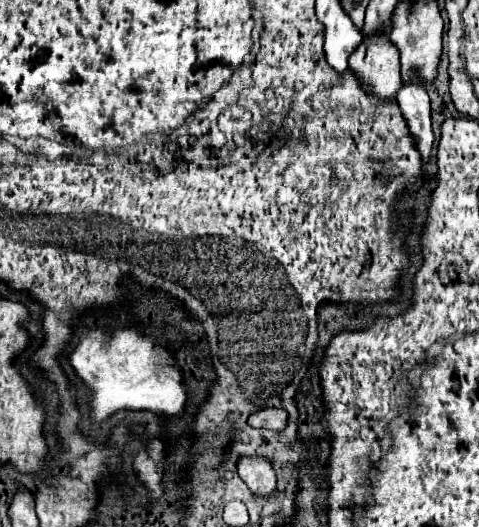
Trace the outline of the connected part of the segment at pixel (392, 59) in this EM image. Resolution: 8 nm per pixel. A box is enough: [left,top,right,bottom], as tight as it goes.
[350,32,402,98]

